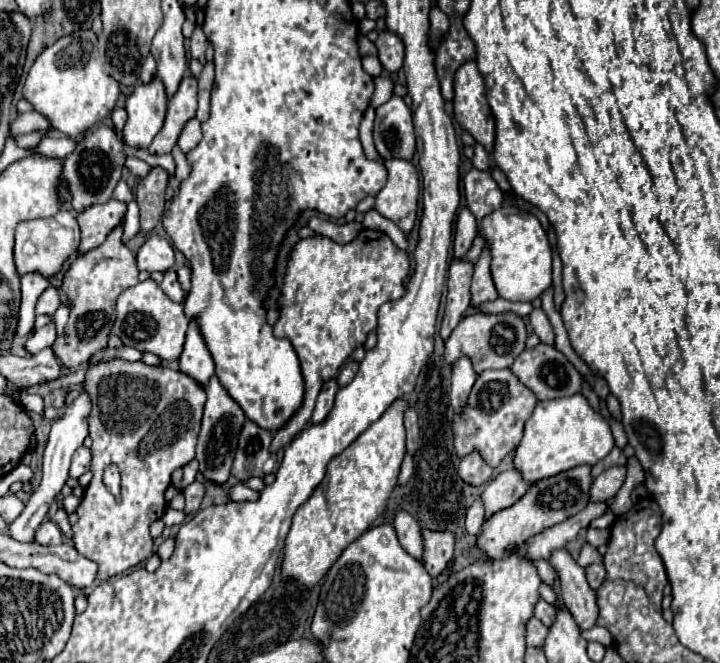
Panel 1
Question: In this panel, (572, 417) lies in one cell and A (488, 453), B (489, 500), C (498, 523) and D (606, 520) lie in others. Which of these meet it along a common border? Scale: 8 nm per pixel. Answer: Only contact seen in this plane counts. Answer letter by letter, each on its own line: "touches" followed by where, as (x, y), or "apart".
A: touches (524, 425)
B: touches (521, 476)
C: touches (561, 472)
D: apart

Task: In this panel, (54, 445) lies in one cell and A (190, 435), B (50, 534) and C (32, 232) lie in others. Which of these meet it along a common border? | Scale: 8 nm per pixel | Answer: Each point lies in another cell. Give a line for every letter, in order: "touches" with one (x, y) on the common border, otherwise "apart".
A: touches (89, 412)
B: touches (38, 527)
C: apart

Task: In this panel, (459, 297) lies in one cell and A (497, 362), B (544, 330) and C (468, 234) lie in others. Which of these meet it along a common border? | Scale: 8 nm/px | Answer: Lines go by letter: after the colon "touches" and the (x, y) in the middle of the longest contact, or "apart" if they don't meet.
A: touches (453, 329)
B: apart
C: touches (457, 258)

